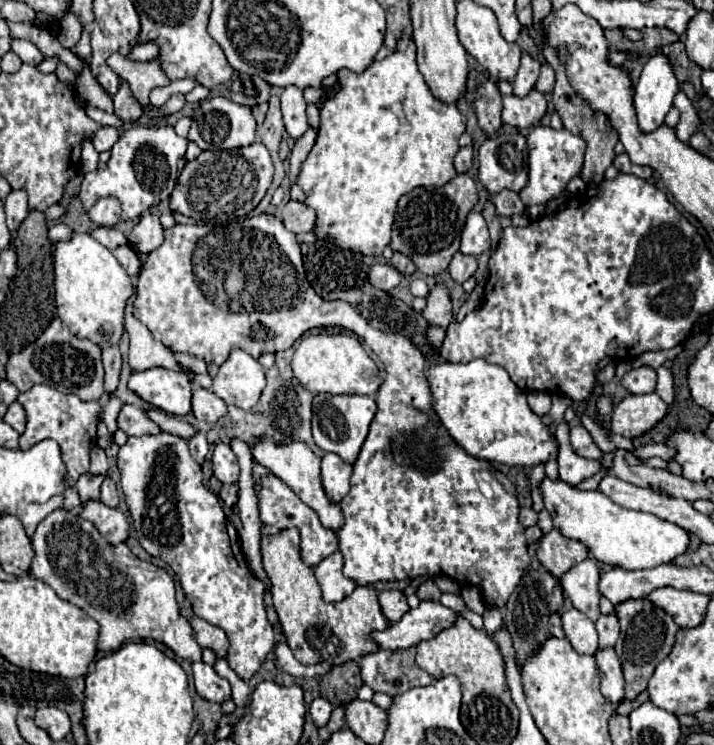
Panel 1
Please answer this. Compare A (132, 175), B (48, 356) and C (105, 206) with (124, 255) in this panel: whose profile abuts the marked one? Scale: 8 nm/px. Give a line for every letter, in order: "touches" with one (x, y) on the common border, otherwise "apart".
A: apart
B: apart
C: apart

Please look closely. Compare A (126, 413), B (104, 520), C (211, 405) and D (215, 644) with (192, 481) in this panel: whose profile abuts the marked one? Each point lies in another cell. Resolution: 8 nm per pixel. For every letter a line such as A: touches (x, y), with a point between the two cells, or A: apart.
A: touches (143, 434)
B: touches (131, 526)
C: apart
D: touches (219, 628)

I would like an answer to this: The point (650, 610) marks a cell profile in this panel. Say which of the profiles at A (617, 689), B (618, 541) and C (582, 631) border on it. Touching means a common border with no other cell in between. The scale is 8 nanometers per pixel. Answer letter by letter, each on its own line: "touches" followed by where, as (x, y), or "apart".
A: touches (621, 670)
B: apart
C: apart

